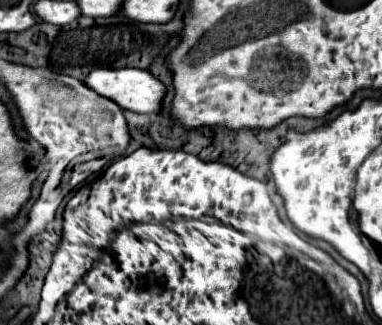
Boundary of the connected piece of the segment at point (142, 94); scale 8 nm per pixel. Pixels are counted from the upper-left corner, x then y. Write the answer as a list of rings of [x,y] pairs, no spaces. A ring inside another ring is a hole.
[[[97,68],[85,84],[105,98],[113,98],[123,110],[159,114],[167,88],[149,70],[139,68]]]

